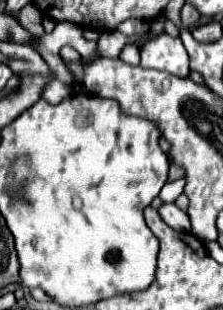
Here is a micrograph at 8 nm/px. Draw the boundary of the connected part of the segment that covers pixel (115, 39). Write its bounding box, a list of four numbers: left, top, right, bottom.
[99,32,137,58]

